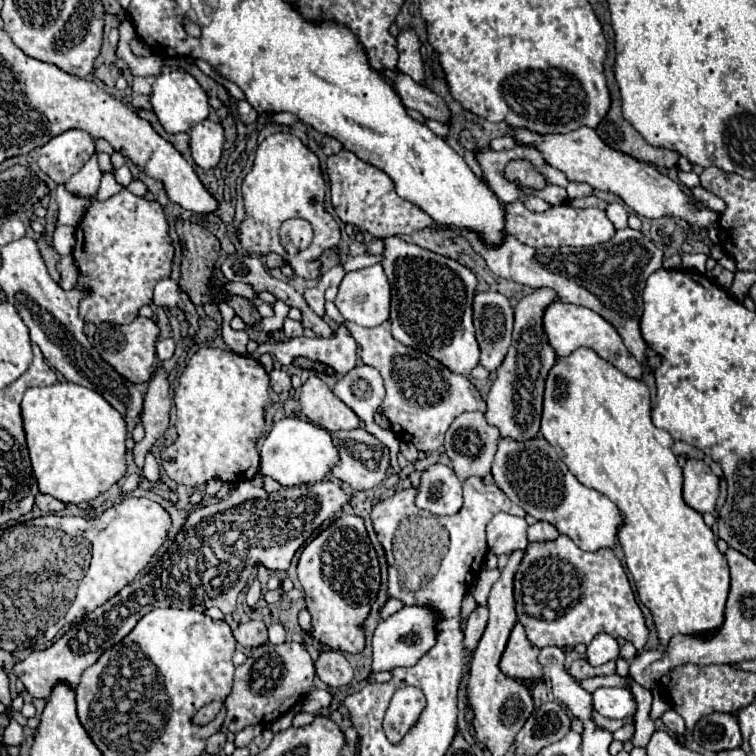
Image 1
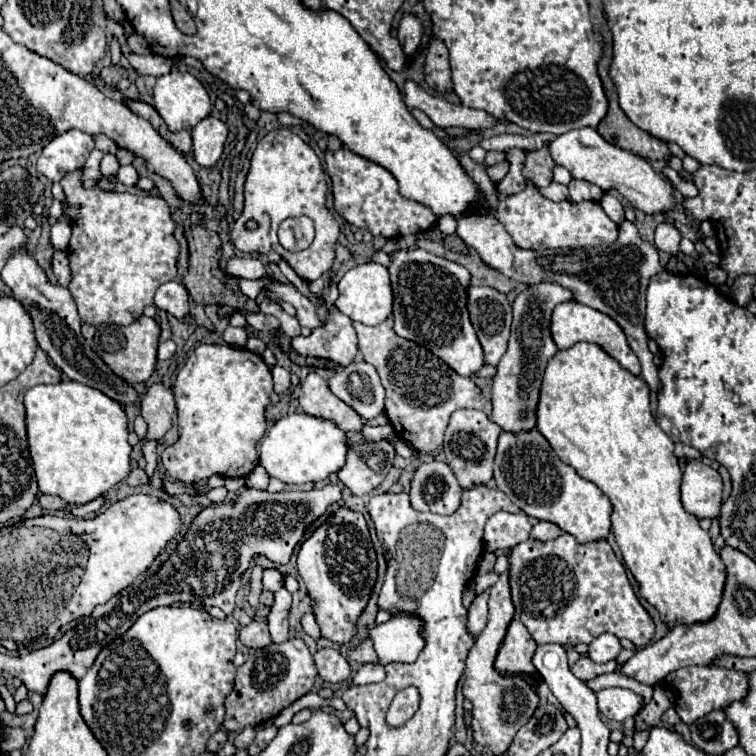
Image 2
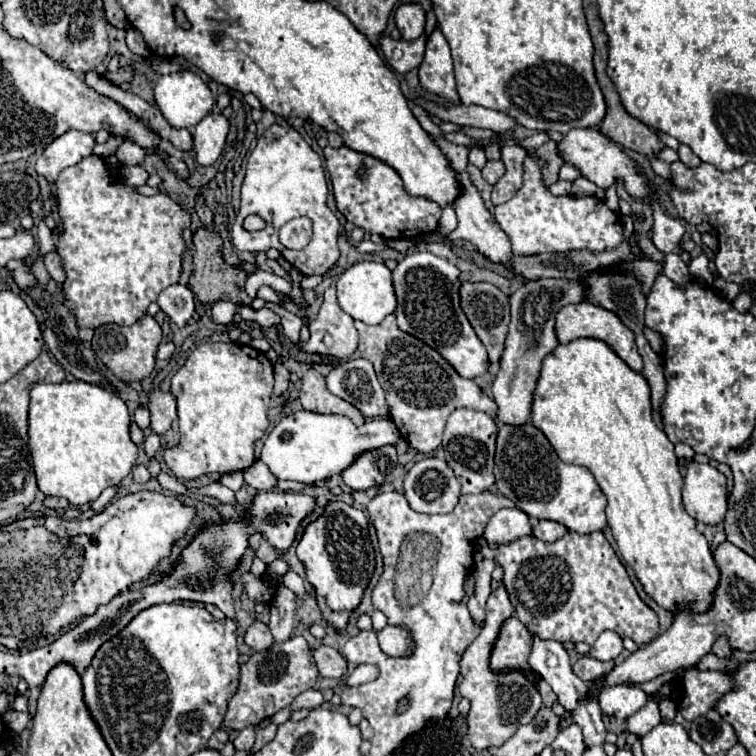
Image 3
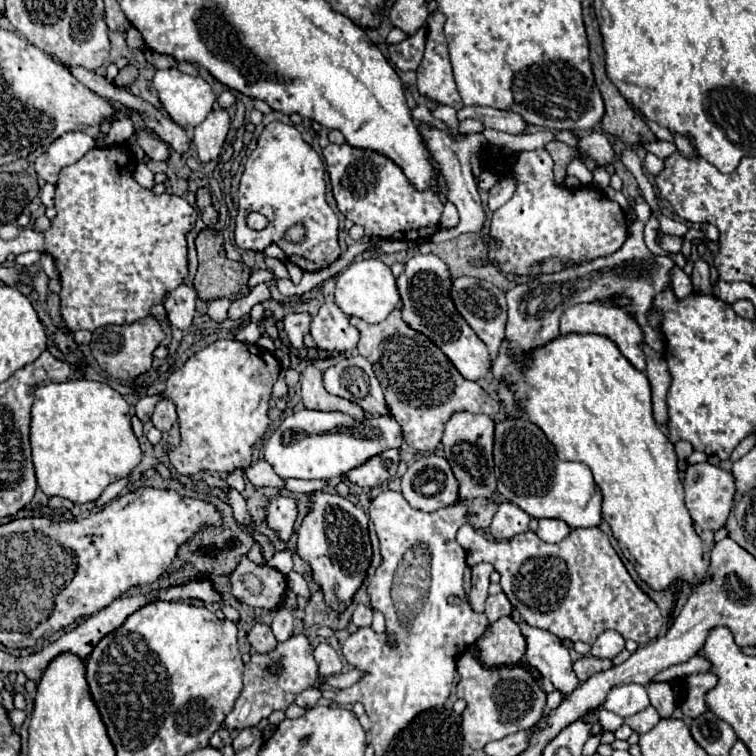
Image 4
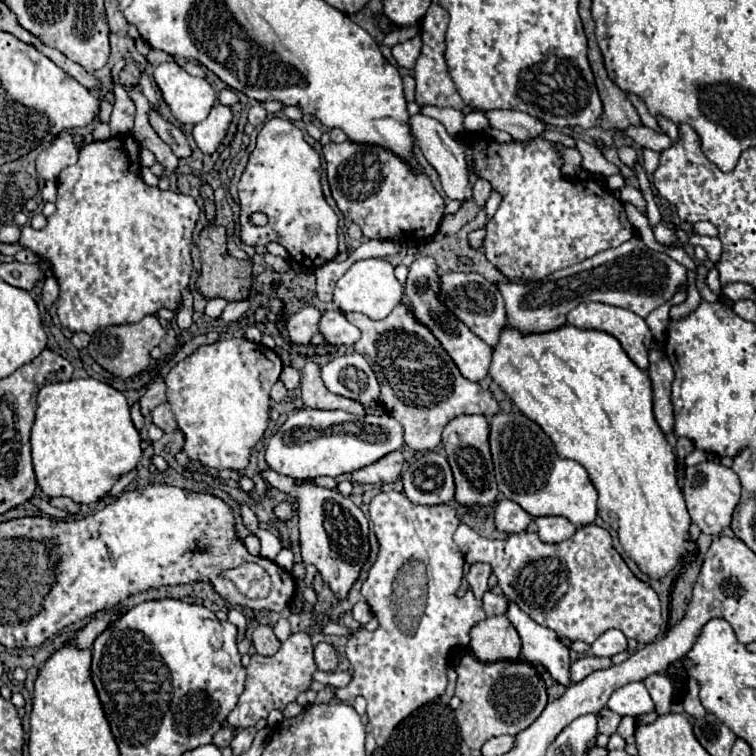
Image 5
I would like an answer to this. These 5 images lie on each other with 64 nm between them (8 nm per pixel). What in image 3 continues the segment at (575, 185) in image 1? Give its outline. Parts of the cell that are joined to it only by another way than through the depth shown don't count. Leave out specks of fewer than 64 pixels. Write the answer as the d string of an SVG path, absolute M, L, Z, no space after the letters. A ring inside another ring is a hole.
M578 178L572 186L572 194L574 196L596 196L596 198L604 198L604 190L598 188L596 184L592 184L586 178Z

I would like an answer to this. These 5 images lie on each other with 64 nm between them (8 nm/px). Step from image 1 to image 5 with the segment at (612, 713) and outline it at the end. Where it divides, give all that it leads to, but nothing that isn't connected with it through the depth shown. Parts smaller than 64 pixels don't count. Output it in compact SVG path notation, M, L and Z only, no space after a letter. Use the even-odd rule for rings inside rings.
M630 682L622 688L618 688L610 700L608 700L608 708L614 710L620 716L644 716L648 712L654 712L656 706L648 694L648 690L644 688L642 682Z

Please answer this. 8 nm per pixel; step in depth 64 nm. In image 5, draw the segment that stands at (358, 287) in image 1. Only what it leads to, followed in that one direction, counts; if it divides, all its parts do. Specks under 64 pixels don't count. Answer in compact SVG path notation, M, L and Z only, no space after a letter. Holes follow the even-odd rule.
M380 258L354 262L346 270L346 274L336 282L334 288L334 304L342 312L362 312L372 320L386 318L402 302L402 296L404 296L404 288L394 276L394 266L388 260L380 260Z

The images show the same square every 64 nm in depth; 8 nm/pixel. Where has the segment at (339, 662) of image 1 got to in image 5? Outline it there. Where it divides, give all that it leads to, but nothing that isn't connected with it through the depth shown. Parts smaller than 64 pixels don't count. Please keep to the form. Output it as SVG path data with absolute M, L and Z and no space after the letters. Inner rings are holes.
M318 642L318 644L314 646L314 660L316 660L318 670L324 670L324 672L334 670L336 664L338 664L336 650L334 650L332 644L328 644L328 642Z

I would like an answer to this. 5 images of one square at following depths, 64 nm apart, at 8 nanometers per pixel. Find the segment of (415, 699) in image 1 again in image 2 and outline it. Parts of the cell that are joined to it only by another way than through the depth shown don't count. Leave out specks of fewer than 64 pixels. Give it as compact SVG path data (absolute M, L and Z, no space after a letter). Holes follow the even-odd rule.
M406 688L406 690L398 692L392 706L390 706L390 710L388 710L388 716L386 716L388 724L390 726L404 724L416 712L418 700L420 700L420 696L418 696L416 688Z

